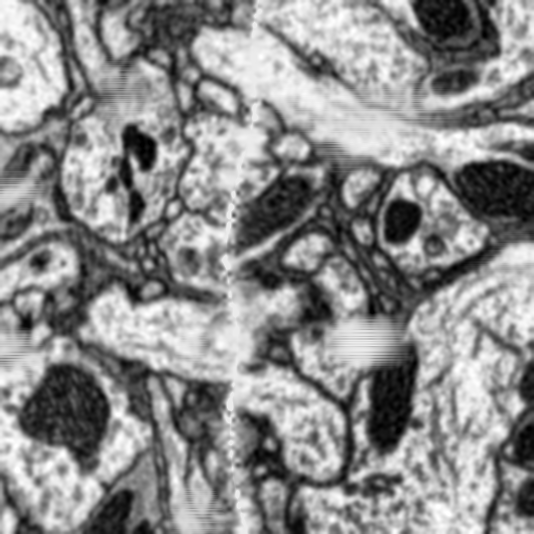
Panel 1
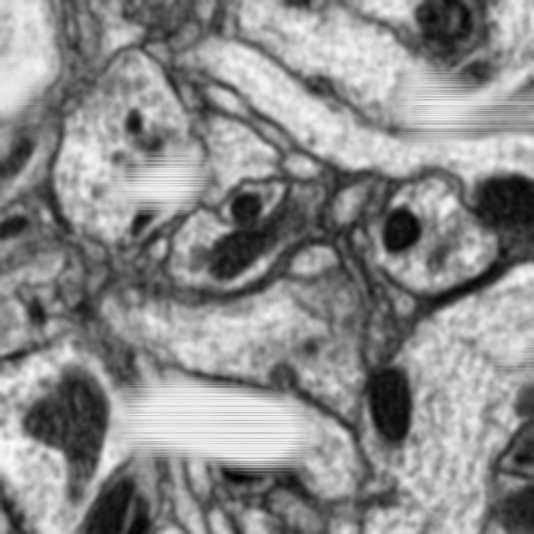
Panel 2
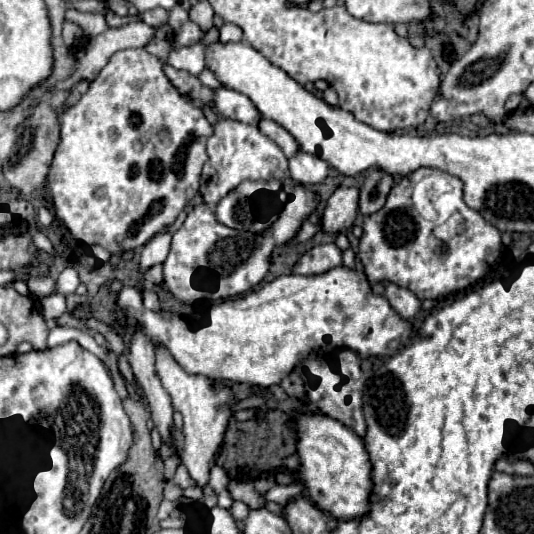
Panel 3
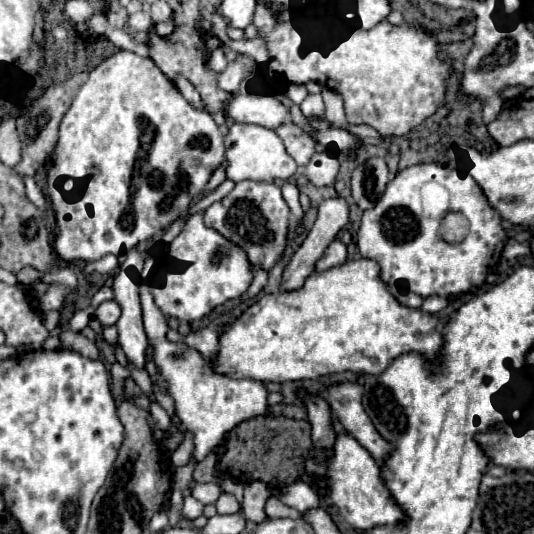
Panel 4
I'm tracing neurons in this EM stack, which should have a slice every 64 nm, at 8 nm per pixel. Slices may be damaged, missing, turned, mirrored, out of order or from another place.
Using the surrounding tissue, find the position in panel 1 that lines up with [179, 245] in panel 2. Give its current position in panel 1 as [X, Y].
[168, 248]

